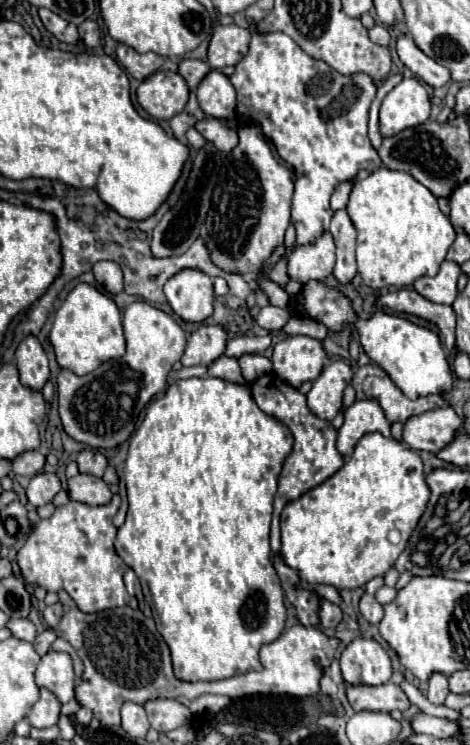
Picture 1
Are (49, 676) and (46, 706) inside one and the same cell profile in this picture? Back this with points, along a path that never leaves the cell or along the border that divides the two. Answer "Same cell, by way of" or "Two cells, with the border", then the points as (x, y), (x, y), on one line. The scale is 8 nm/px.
Two cells, with the border (39, 687), (47, 688), (50, 692), (52, 692), (52, 694), (56, 695), (56, 698), (58, 698), (58, 700), (62, 704)

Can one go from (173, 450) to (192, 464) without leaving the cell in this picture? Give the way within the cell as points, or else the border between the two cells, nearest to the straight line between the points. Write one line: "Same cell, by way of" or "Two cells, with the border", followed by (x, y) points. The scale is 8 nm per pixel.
Same cell, by way of (185, 454)

